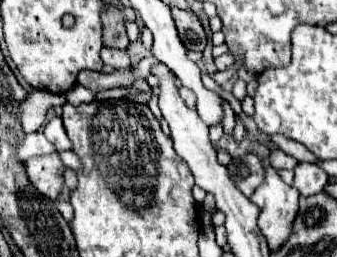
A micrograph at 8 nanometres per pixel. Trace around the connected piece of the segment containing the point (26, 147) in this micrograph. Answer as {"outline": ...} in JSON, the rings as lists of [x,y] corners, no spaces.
{"outline":[[[38,130],[38,132],[32,132],[32,134],[24,134],[24,140],[16,148],[16,160],[26,162],[34,156],[46,156],[46,154],[52,154],[52,152],[56,152],[54,144],[46,140],[42,130]]]}

